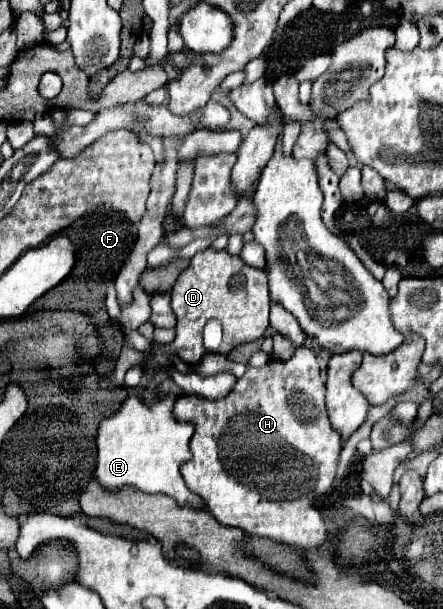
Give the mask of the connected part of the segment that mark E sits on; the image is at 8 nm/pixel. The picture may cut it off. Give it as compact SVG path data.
M173 382L161 386L163 398L155 406L145 406L137 394L131 394L121 410L99 424L97 432L97 480L109 490L117 492L121 488L135 488L145 494L165 494L177 500L179 506L189 504L195 510L203 510L203 500L193 494L179 472L181 464L189 460L189 438L193 436L193 426L189 422L177 422L171 416L171 404L183 390Z

